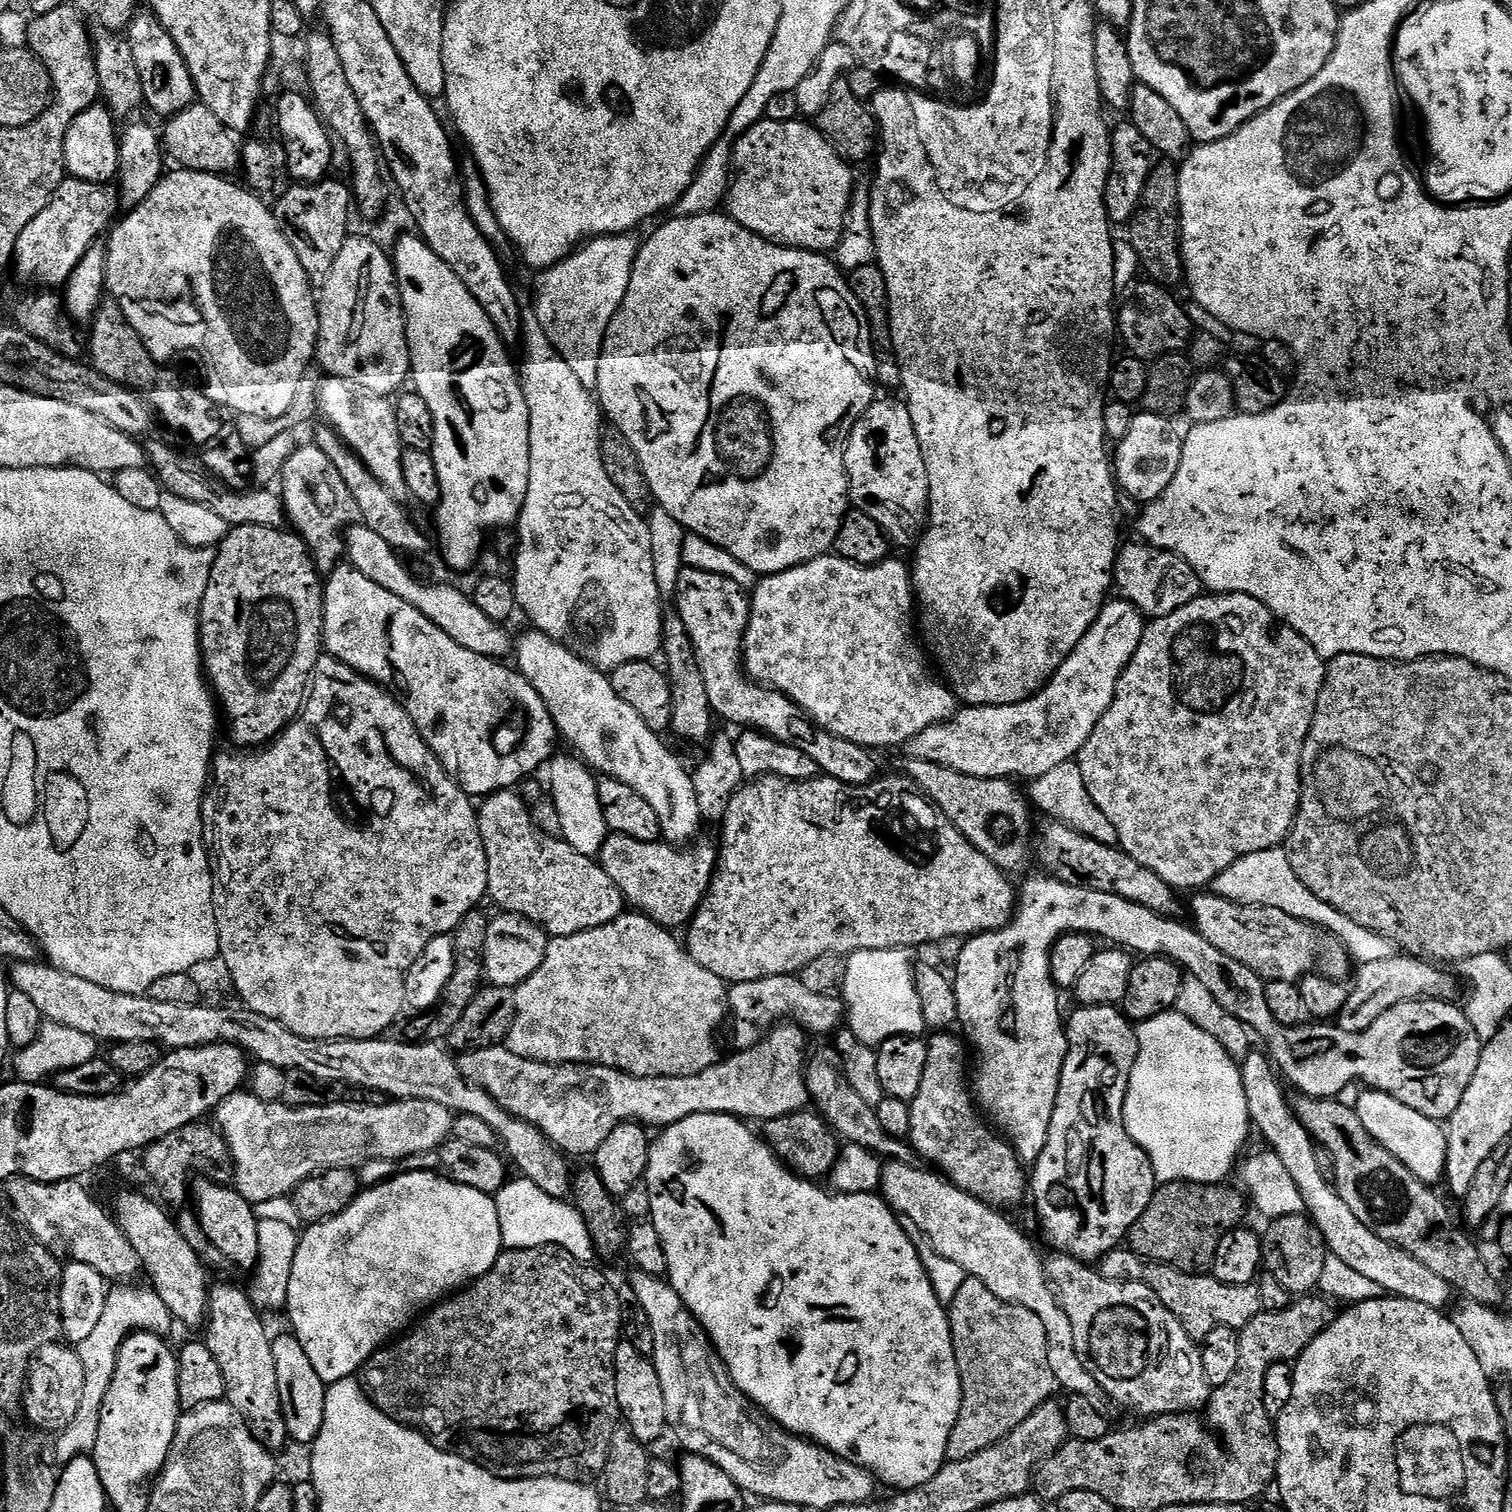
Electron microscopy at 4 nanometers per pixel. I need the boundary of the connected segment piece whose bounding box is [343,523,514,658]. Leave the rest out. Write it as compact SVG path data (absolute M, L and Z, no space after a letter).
M364 523L355 524L347 529L343 533L343 538L347 563L356 568L358 574L382 586L382 590L390 590L394 598L402 598L402 602L414 606L414 610L430 618L430 622L434 622L438 630L450 634L450 638L454 638L458 646L466 646L466 650L474 650L474 654L493 658L504 658L508 651L509 653L513 651L514 640L513 637L508 637L508 632L504 629L507 627L503 623L486 618L486 614L478 610L475 599L469 593L467 596L466 593L459 592L448 584L419 584L412 577L411 570L403 564L405 561L401 553L395 552L390 542L383 540L376 531L370 530Z

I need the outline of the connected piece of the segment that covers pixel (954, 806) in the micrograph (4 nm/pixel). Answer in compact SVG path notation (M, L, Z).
M908 760L906 766L906 775L913 785L940 808L942 814L946 814L946 818L954 822L959 832L974 847L982 850L982 854L986 854L986 858L990 858L998 867L1005 870L1027 862L1028 852L1030 856L1034 848L1034 808L1029 797L1012 785L1015 783L1011 779L974 778L970 774L938 766L938 762Z

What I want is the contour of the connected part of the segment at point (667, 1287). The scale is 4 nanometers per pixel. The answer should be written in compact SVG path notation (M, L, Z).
M636 1274L632 1280L632 1292L636 1295L635 1303L648 1319L647 1331L652 1332L650 1359L662 1382L668 1427L673 1434L675 1432L687 1453L698 1454L712 1461L745 1493L753 1492L756 1498L763 1498L765 1501L798 1504L804 1510L827 1510L830 1506L839 1504L867 1504L877 1495L878 1481L869 1469L855 1464L853 1460L844 1460L830 1450L805 1440L803 1436L795 1436L793 1432L786 1431L736 1385L723 1358L708 1337L708 1331L694 1318L682 1298L678 1298L667 1279Z

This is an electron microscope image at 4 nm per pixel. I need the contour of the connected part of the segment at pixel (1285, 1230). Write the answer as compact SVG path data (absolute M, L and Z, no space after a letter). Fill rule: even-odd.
M1307 1215L1280 1217L1271 1221L1267 1225L1268 1233L1263 1233L1264 1242L1264 1262L1263 1267L1266 1272L1273 1275L1274 1278L1291 1294L1308 1294L1313 1290L1319 1289L1322 1272L1326 1267L1326 1262L1330 1257L1328 1243L1322 1238L1322 1234L1316 1229Z

